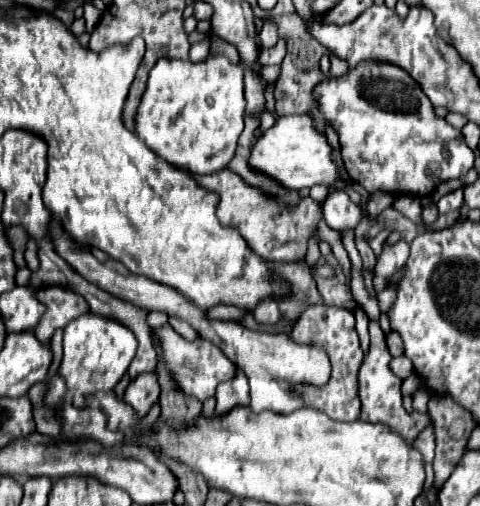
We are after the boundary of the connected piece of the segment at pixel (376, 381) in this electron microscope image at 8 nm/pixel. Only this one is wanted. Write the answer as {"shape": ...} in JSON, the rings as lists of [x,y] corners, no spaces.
{"shape":[[[369,319],[369,335],[371,335],[371,349],[365,355],[365,361],[363,361],[361,371],[359,371],[359,397],[361,397],[361,403],[363,403],[361,421],[385,423],[385,425],[389,425],[391,431],[399,433],[411,445],[415,441],[417,433],[423,431],[431,423],[431,419],[423,413],[417,413],[417,411],[407,413],[403,409],[401,391],[399,391],[401,389],[401,379],[389,369],[391,355],[389,355],[387,343],[385,343],[385,335],[383,335],[379,323],[373,321],[373,319]]]}

